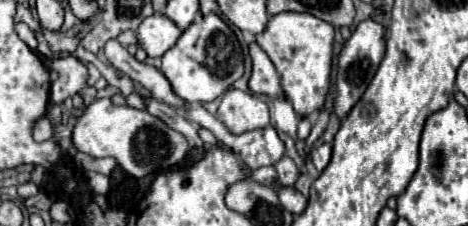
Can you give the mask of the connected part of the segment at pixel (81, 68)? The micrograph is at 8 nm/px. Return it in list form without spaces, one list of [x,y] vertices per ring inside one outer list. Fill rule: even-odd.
[[[61,57],[61,59],[47,59],[51,69],[55,71],[55,79],[49,89],[51,103],[63,103],[67,97],[73,97],[87,85],[87,67],[77,61],[77,57]]]

